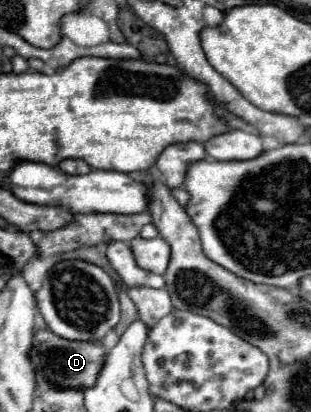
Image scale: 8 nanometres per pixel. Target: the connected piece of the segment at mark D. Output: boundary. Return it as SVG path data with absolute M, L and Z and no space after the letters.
M36 329L34 331L34 341L28 353L34 373L38 381L48 381L56 389L88 389L96 383L98 373L104 365L106 351L102 343L92 343L92 341L68 341L58 335L54 335L50 329Z

